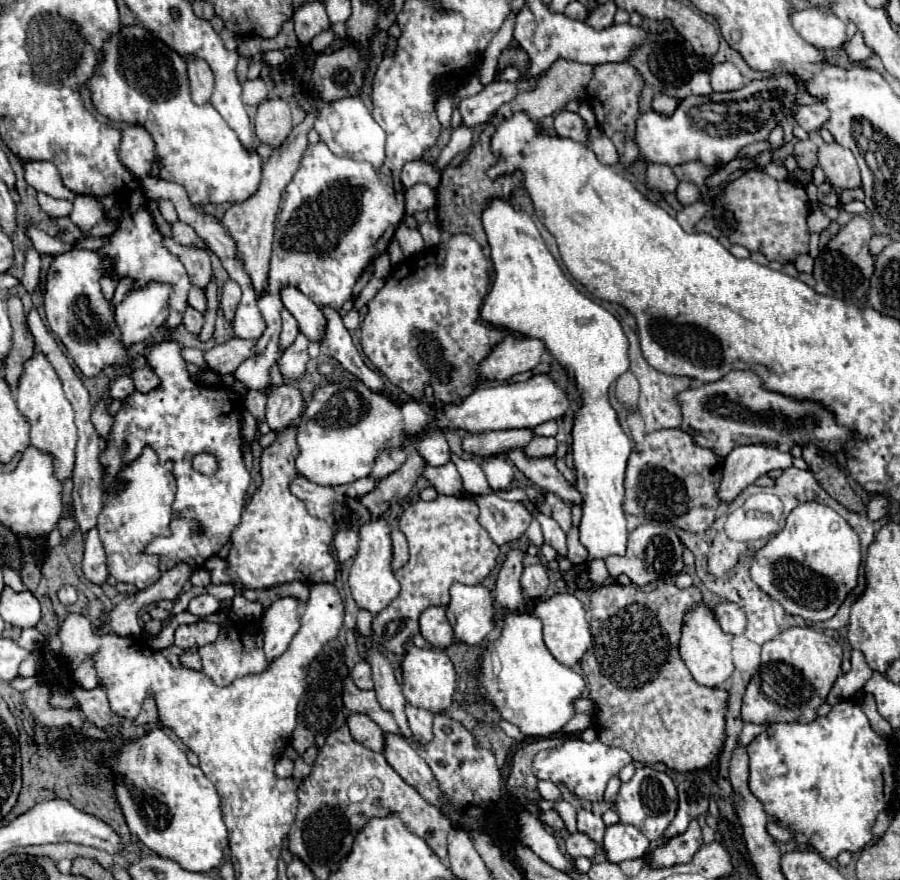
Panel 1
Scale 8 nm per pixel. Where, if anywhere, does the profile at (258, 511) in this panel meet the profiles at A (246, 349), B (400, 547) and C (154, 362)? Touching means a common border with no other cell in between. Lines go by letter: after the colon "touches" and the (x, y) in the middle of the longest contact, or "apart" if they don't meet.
A: apart
B: apart
C: touches (240, 519)

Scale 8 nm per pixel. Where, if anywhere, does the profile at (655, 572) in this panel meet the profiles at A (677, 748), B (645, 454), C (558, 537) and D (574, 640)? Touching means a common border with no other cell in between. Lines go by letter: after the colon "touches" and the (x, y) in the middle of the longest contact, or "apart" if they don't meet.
A: touches (637, 585)
B: touches (662, 521)
C: apart
D: apart

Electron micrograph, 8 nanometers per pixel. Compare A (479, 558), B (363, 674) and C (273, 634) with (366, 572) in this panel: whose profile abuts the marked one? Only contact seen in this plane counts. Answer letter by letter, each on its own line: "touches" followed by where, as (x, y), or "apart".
A: touches (396, 597)
B: apart
C: apart

